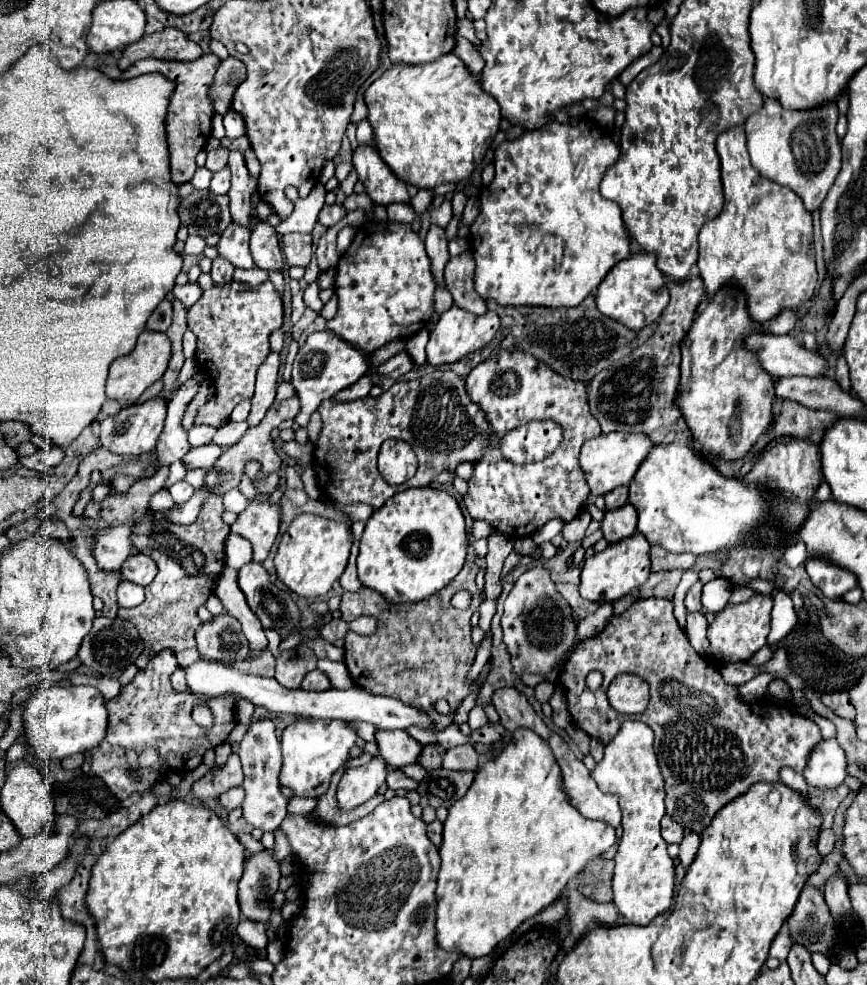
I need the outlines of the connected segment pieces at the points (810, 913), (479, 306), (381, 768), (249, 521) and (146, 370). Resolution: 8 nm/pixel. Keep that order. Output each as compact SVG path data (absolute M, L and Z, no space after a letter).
M813 885L803 887L787 923L793 941L801 943L811 953L831 955L831 927L835 927L835 919L831 919L831 911L819 889Z
M469 249L449 259L445 267L445 287L451 291L455 305L475 315L483 315L487 311L487 305L485 299L481 299L473 287L473 275L475 275L475 257L473 251Z
M373 757L365 767L347 769L337 787L339 807L353 809L371 799L389 775L387 765L383 757Z
M257 493L247 509L239 513L231 531L243 535L253 545L253 561L263 563L277 539L281 521L281 503L271 503L269 493Z
M143 331L139 335L139 341L135 345L135 349L129 355L117 357L111 367L109 367L109 379L107 379L107 397L109 399L117 399L117 401L137 401L141 397L141 393L155 383L157 379L163 377L167 365L171 359L171 341L165 333L157 333L157 331Z

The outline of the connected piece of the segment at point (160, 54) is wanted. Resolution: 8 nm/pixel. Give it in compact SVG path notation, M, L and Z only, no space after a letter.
M161 29L153 35L143 35L137 43L131 43L123 49L123 57L119 59L119 67L125 71L135 61L155 57L165 61L193 61L201 57L201 47L185 37L179 29Z

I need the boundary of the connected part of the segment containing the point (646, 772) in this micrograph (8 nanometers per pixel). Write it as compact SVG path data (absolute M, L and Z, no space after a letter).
M627 721L605 747L605 757L591 771L599 789L619 797L623 811L623 837L615 855L613 903L619 913L635 925L647 925L655 915L671 907L673 897L673 859L659 833L659 821L665 815L663 777L653 751L653 731L645 723Z

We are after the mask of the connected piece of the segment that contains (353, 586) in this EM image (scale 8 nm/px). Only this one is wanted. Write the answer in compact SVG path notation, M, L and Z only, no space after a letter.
M355 543L355 545L353 545L353 549L351 549L351 557L349 557L347 569L343 571L343 575L341 575L341 579L339 579L339 583L341 583L343 591L351 591L351 593L355 593L355 591L359 591L359 589L361 589L361 581L357 579L355 559L357 559L357 543Z

